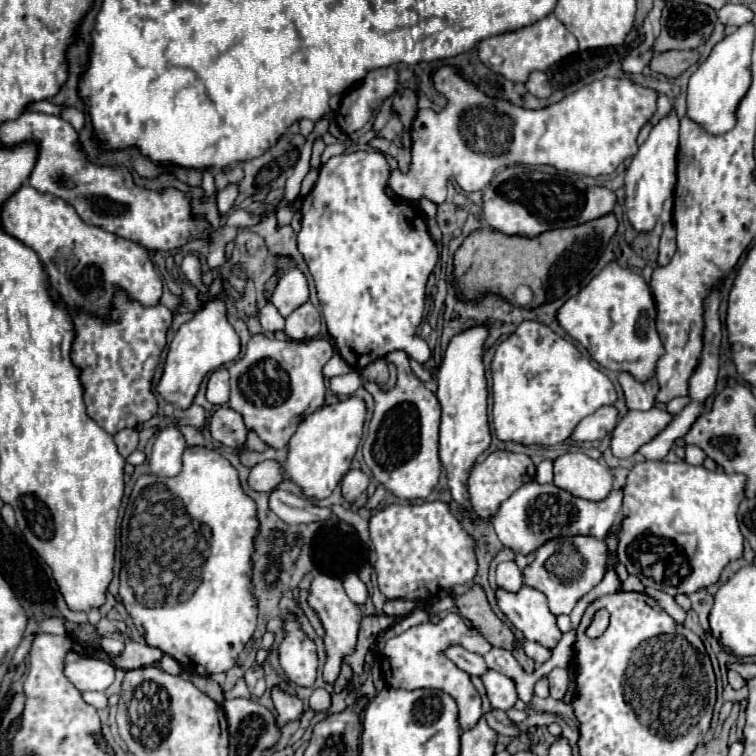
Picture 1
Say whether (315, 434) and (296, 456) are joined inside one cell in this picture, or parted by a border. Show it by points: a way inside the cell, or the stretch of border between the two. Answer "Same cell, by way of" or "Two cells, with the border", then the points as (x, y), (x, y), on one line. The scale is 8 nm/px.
Same cell, by way of (307, 449)

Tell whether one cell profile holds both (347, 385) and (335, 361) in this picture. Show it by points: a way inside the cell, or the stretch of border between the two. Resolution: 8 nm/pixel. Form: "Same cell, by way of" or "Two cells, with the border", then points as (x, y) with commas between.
Two cells, with the border (330, 380), (332, 378), (335, 378), (336, 376), (345, 376), (346, 374), (353, 372), (354, 370)

